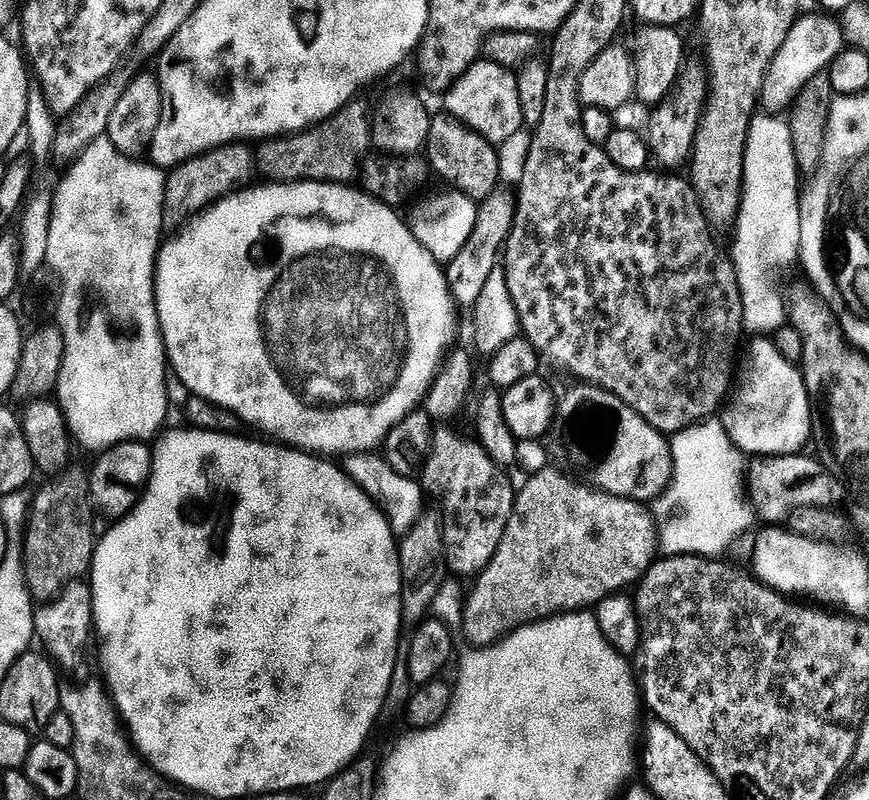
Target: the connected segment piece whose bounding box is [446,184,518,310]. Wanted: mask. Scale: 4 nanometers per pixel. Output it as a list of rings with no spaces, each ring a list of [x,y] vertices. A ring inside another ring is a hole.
[[[506,184],[497,185],[497,188],[486,199],[479,201],[473,233],[470,234],[466,246],[462,246],[462,250],[458,250],[458,254],[446,268],[452,297],[461,309],[471,309],[478,302],[478,297],[486,285],[490,272],[494,270],[501,259],[502,249],[507,244],[509,232],[513,228],[517,203],[518,198],[515,191]],[[500,194],[508,196],[508,198],[502,198]]]

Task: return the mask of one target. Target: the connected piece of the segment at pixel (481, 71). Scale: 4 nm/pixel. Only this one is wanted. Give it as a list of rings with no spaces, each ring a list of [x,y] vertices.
[[[491,58],[477,59],[448,89],[443,97],[443,111],[456,120],[462,121],[468,128],[474,129],[482,138],[491,144],[503,146],[512,140],[525,127],[522,105],[518,98],[517,73],[503,68],[503,63]]]

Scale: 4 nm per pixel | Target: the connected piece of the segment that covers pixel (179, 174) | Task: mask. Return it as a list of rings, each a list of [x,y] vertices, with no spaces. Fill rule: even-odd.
[[[237,142],[203,152],[200,156],[190,158],[171,169],[167,173],[164,186],[165,229],[183,229],[200,213],[207,212],[212,205],[225,200],[241,186],[247,185],[248,175],[253,175],[255,166],[256,158],[253,149],[247,143]]]

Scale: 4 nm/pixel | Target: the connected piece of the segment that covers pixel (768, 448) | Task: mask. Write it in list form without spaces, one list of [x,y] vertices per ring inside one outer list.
[[[756,338],[749,346],[744,373],[739,373],[738,386],[722,408],[722,423],[737,449],[753,452],[756,458],[788,456],[805,451],[812,436],[813,401],[804,384],[803,371],[781,354],[768,338]]]

